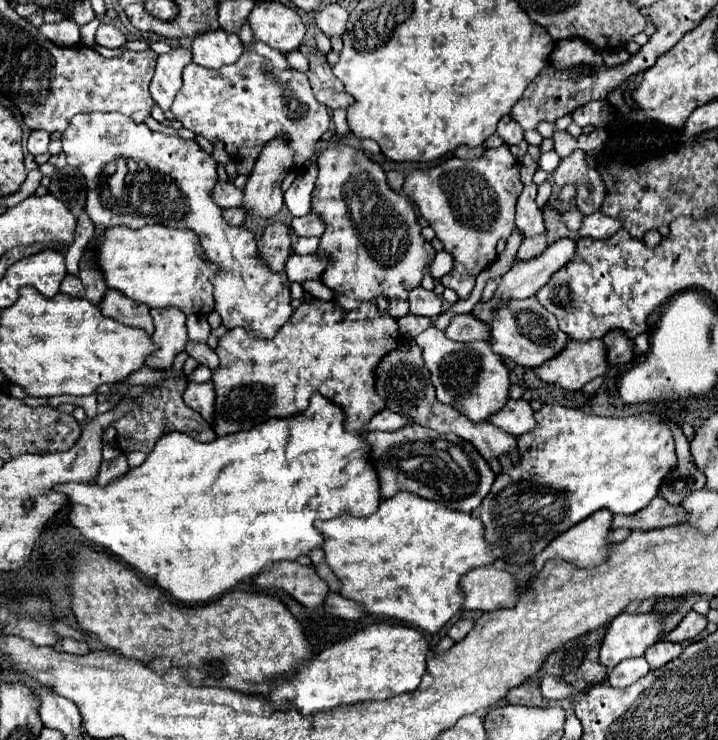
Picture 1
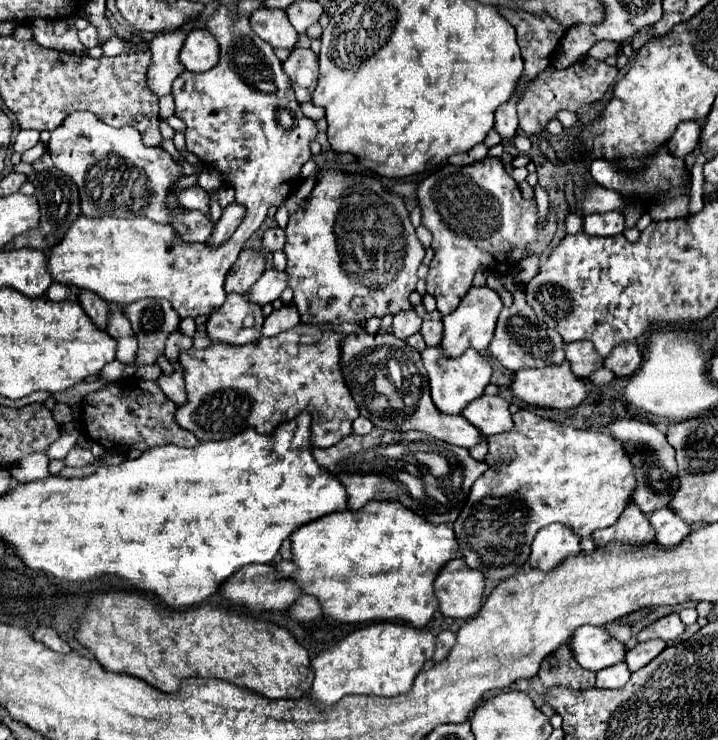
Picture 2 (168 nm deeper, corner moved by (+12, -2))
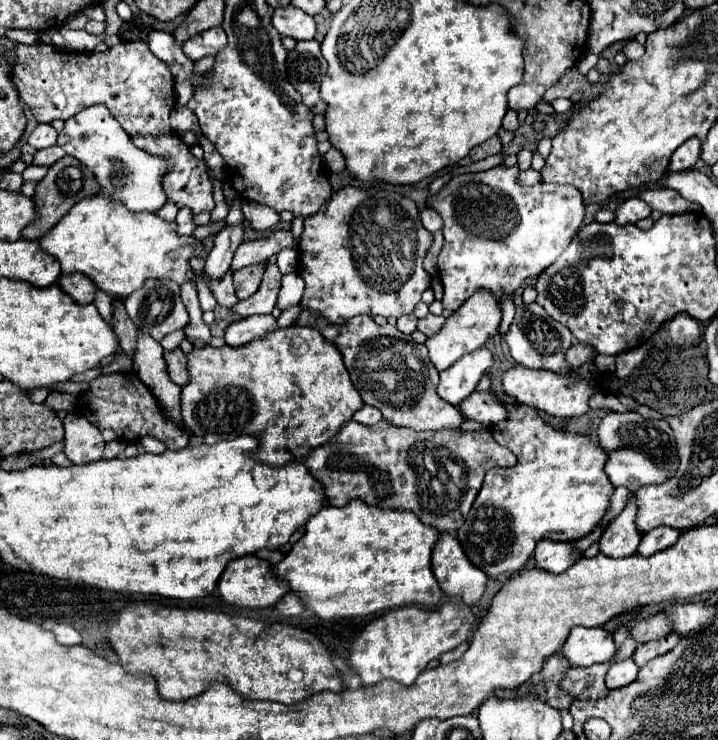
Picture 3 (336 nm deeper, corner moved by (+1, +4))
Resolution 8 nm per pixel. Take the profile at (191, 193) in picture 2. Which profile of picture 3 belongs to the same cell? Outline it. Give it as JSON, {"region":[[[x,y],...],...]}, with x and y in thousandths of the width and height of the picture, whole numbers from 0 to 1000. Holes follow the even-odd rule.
{"region":[[[247,181],[185,184],[185,192],[188,192],[188,197],[194,197],[199,203],[208,203],[210,208],[224,208],[224,211],[235,211],[238,214],[241,224],[238,224],[238,230],[227,241],[227,254],[230,254],[230,262],[235,265],[235,270],[241,270],[249,281],[263,278],[269,284],[269,289],[294,286],[299,281],[299,273],[297,273],[297,246],[291,243],[286,219],[283,216],[274,216],[263,205],[263,197]]]}

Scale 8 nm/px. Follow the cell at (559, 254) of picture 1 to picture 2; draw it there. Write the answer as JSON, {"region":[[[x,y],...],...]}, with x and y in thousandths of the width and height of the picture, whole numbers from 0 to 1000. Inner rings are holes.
{"region":[[[660,386],[660,389],[655,389],[652,397],[646,400],[646,405],[641,405],[638,416],[630,424],[616,430],[618,449],[616,449],[613,470],[618,473],[618,478],[635,484],[652,470],[660,470],[666,476],[677,473],[682,459],[685,459],[685,454],[688,454],[688,441],[691,441],[691,432],[694,432],[694,422],[699,416],[702,416],[702,411],[699,411],[696,400],[685,389],[680,389],[680,386],[674,386],[674,389],[663,389]]]}

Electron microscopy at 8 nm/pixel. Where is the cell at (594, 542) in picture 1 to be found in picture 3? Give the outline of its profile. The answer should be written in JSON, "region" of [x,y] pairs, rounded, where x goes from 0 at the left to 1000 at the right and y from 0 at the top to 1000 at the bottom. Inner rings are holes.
{"region":[[[756,727],[745,741],[745,765],[762,773],[787,773],[801,757],[806,757],[809,746],[801,741],[798,732],[773,732]]]}

